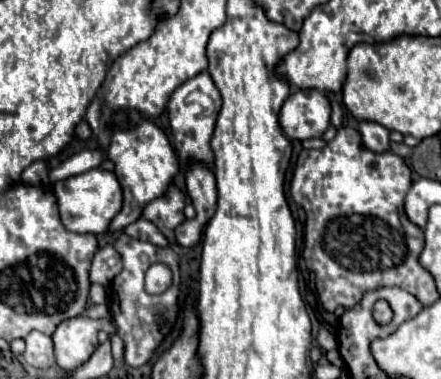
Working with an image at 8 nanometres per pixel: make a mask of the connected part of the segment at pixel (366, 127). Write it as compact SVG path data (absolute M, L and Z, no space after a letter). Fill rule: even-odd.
M361 122L359 132L363 136L363 144L373 152L389 150L389 130L377 122Z

